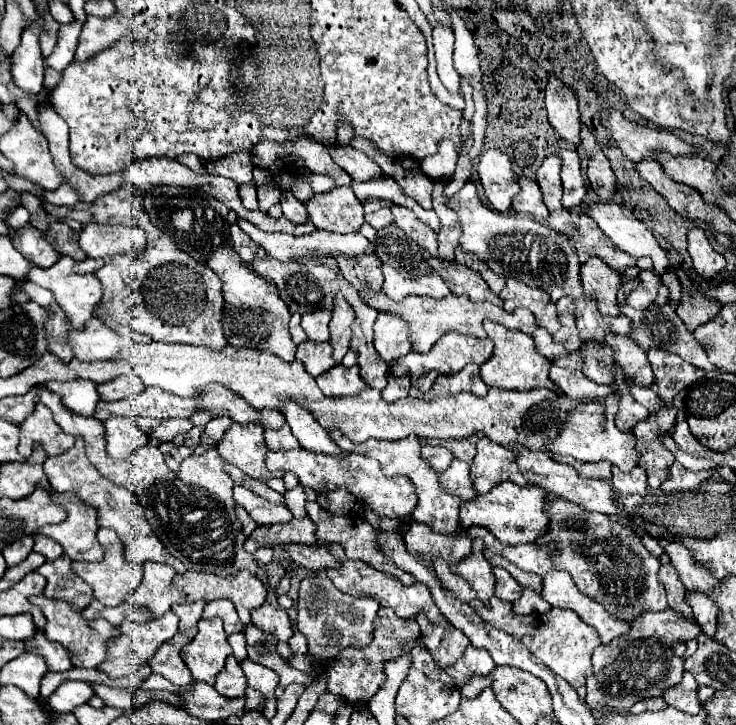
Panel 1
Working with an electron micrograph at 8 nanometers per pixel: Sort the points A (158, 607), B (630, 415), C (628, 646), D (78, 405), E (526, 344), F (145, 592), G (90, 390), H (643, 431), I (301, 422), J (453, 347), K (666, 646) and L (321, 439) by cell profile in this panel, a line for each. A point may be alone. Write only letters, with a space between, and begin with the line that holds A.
A F
B
C K
D G
E
H
I L
J

